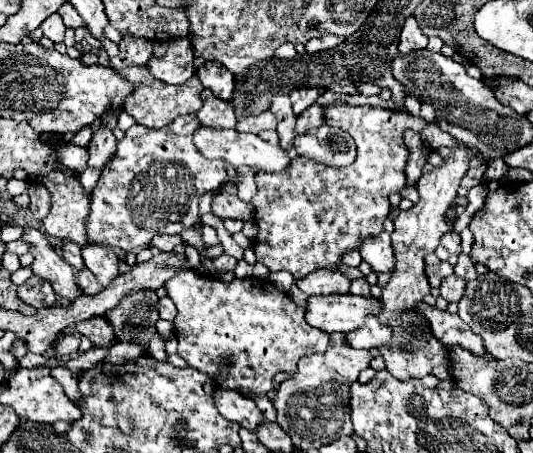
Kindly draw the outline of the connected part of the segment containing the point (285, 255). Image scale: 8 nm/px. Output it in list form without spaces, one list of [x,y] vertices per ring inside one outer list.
[[[330,103],[326,105],[326,123],[330,127],[340,127],[356,137],[358,155],[356,161],[348,167],[324,167],[322,163],[314,163],[310,159],[296,157],[290,163],[286,173],[258,173],[256,185],[258,193],[252,199],[256,209],[256,225],[258,235],[254,239],[254,253],[260,263],[264,263],[270,271],[290,271],[296,279],[310,275],[316,269],[338,269],[342,263],[342,255],[348,249],[362,247],[366,237],[378,235],[384,231],[382,223],[390,213],[388,197],[392,193],[400,193],[406,187],[406,163],[410,151],[404,143],[404,131],[412,129],[420,133],[428,121],[422,117],[412,117],[408,113],[384,109],[384,107],[350,107],[346,103]]]

